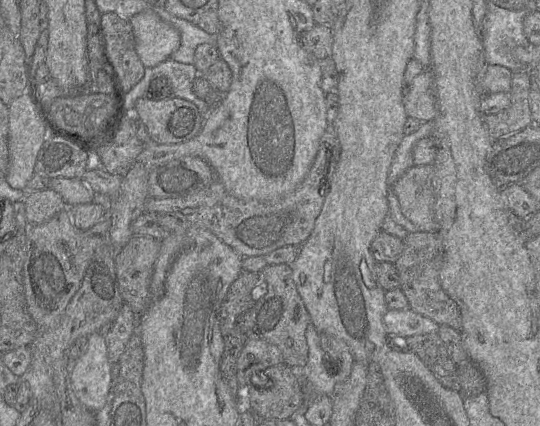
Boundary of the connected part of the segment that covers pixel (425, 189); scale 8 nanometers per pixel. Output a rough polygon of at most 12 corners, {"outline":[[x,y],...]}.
{"outline":[[414,165],[393,185],[403,215],[437,232],[434,166]]}

